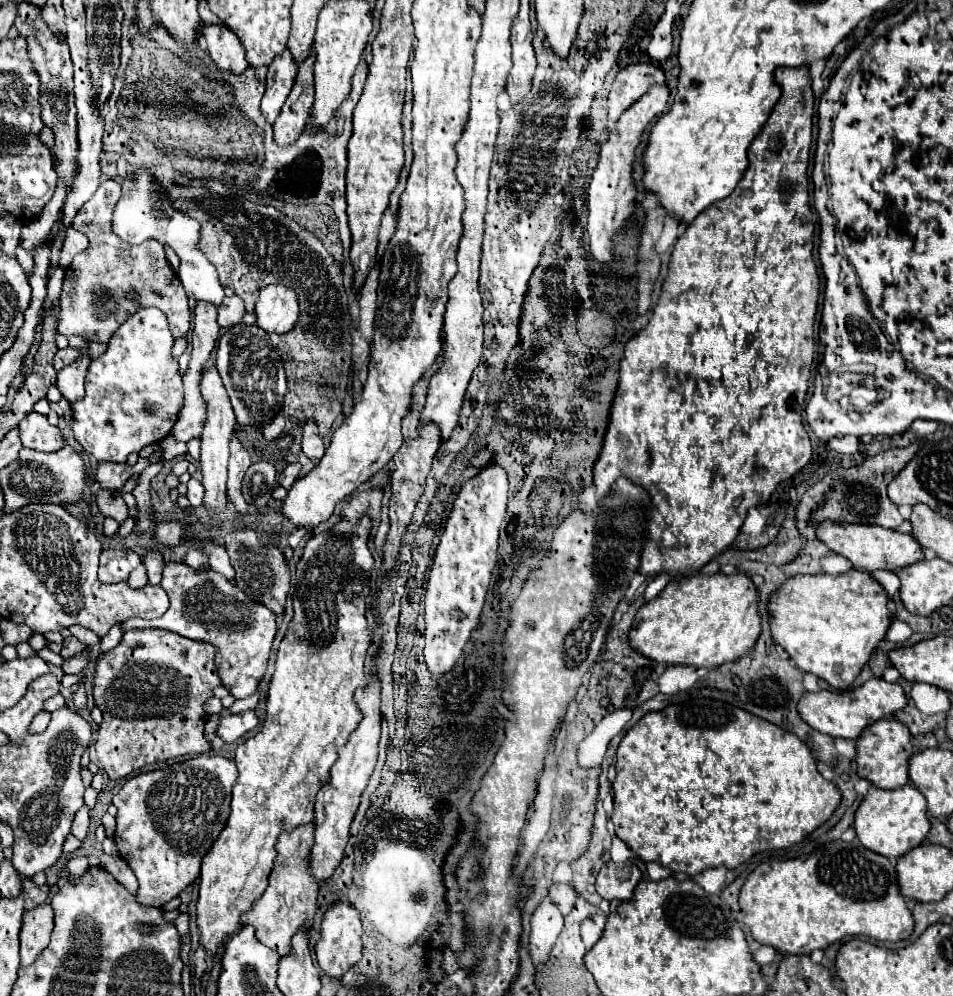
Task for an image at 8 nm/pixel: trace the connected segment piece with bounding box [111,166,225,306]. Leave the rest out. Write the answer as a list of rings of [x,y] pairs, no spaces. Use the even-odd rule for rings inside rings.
[[[139,166],[135,180],[123,180],[121,188],[123,188],[123,196],[113,210],[113,222],[111,222],[113,232],[123,242],[129,242],[133,246],[137,246],[145,240],[157,240],[159,244],[165,244],[171,250],[175,250],[175,254],[181,260],[177,274],[179,274],[185,290],[191,292],[195,296],[195,300],[207,300],[207,302],[213,302],[215,306],[219,306],[219,302],[225,298],[225,294],[223,294],[223,286],[219,284],[215,266],[207,260],[207,256],[199,248],[201,224],[173,208],[167,194],[159,186],[155,186],[151,170],[147,166]]]

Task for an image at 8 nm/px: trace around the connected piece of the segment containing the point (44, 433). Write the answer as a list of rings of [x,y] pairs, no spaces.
[[[29,412],[19,422],[19,438],[25,448],[37,452],[57,452],[65,446],[61,430],[57,426],[51,426],[47,416],[41,416],[37,412]]]

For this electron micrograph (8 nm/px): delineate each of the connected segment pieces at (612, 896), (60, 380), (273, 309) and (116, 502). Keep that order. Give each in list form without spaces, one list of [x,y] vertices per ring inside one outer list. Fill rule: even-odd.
[[[607,862],[597,874],[597,894],[605,900],[627,900],[631,898],[637,882],[641,878],[639,868],[633,862]]]
[[[81,356],[77,362],[69,364],[67,368],[63,368],[57,374],[57,388],[69,404],[83,400],[83,394],[85,394],[83,380],[85,380],[85,372],[87,372],[89,362],[91,362],[89,356]]]
[[[265,286],[255,302],[257,326],[271,334],[289,332],[299,318],[299,302],[287,286]]]
[[[99,490],[97,492],[97,506],[99,506],[101,514],[111,516],[117,522],[123,522],[127,518],[127,506],[117,492],[113,492],[113,496],[111,496],[109,490]]]

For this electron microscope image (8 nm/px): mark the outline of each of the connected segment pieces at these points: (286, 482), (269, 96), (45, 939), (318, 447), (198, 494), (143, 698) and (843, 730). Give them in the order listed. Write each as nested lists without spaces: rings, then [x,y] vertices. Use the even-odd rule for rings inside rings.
[[[293,462],[293,464],[287,464],[285,466],[285,470],[281,472],[281,476],[279,476],[279,484],[283,486],[283,488],[291,488],[291,484],[299,478],[299,472],[301,472],[301,464],[299,462]]]
[[[285,48],[269,64],[267,90],[265,90],[265,96],[263,96],[263,102],[261,102],[261,110],[271,124],[279,116],[279,110],[281,110],[287,94],[291,92],[291,86],[295,82],[295,74],[297,74],[295,58],[289,52],[289,48]]]
[[[41,904],[23,914],[21,928],[21,966],[29,966],[47,948],[53,930],[51,904]]]
[[[307,418],[305,424],[303,424],[303,454],[311,460],[321,460],[325,448],[323,448],[323,440],[319,436],[319,430],[317,430],[317,424],[313,418]]]
[[[191,476],[191,480],[189,480],[189,492],[187,492],[187,498],[189,498],[189,502],[191,502],[191,506],[193,508],[197,508],[197,506],[201,506],[201,502],[203,502],[203,494],[205,494],[205,490],[203,490],[203,484],[195,478],[195,476]]]
[[[129,630],[121,642],[103,652],[97,658],[95,680],[93,680],[93,700],[95,706],[103,712],[103,722],[95,736],[95,750],[101,762],[101,768],[111,780],[121,780],[143,766],[171,760],[187,758],[189,754],[207,754],[211,744],[205,740],[203,728],[207,714],[203,702],[213,696],[213,686],[219,684],[215,670],[215,648],[205,642],[191,642],[169,630]]]
[[[871,678],[859,688],[837,692],[837,690],[819,690],[805,692],[797,704],[799,716],[817,732],[829,734],[835,738],[857,738],[867,724],[877,722],[883,716],[895,714],[907,704],[907,696],[899,684],[889,684],[883,678]]]

